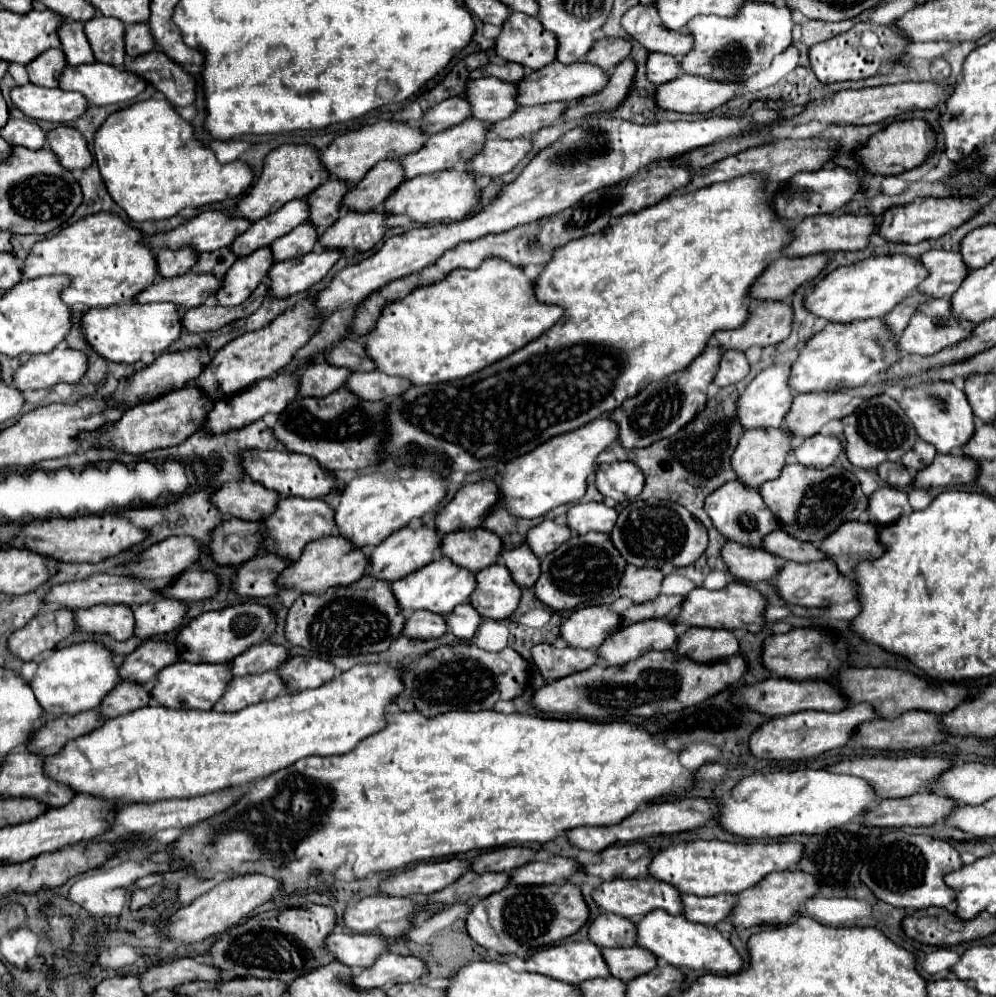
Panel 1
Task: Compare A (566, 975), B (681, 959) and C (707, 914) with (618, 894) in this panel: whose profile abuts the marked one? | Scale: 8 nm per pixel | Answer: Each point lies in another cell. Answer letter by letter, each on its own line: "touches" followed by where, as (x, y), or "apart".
A: apart
B: touches (662, 909)
C: touches (682, 904)

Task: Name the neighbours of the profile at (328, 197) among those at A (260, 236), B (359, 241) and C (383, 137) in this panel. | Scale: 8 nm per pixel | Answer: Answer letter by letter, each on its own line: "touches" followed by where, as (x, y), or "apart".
A: touches (308, 209)
B: touches (333, 223)
C: touches (341, 180)

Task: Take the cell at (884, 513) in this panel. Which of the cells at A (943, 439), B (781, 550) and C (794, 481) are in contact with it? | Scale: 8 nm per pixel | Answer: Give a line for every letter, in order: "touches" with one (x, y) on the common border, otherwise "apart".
A: apart
B: apart
C: touches (866, 508)

